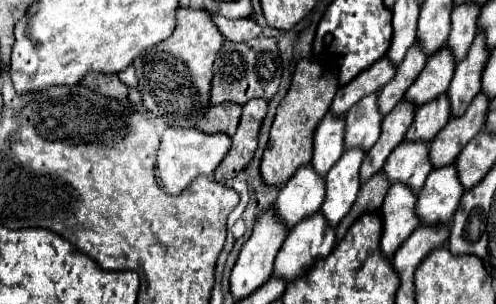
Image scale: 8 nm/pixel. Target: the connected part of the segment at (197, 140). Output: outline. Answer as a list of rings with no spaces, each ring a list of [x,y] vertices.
[[[168,127],[162,135],[160,149],[156,153],[156,181],[168,195],[180,195],[198,175],[212,175],[220,161],[230,151],[230,137],[216,133],[204,133],[200,129],[182,129],[182,127]]]

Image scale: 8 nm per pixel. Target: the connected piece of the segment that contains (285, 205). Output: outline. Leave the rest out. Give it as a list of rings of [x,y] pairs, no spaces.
[[[310,165],[300,167],[288,183],[278,193],[274,203],[276,213],[284,219],[284,223],[292,229],[304,217],[320,211],[320,205],[326,197],[326,181],[324,177],[316,175]]]

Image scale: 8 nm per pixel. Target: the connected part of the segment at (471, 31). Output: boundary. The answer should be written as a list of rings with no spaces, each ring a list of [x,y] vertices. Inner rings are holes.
[[[460,3],[452,11],[452,31],[446,45],[452,49],[456,61],[462,61],[476,37],[480,17],[478,3]]]

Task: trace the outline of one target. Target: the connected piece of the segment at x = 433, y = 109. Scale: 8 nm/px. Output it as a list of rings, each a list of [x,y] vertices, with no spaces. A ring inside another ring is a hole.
[[[440,95],[418,107],[414,123],[406,133],[406,141],[432,141],[436,133],[450,121],[450,99],[448,95]]]

